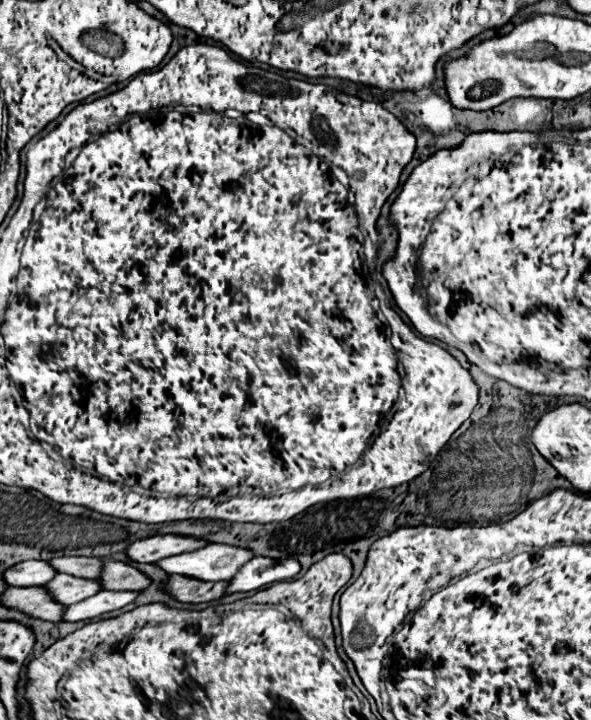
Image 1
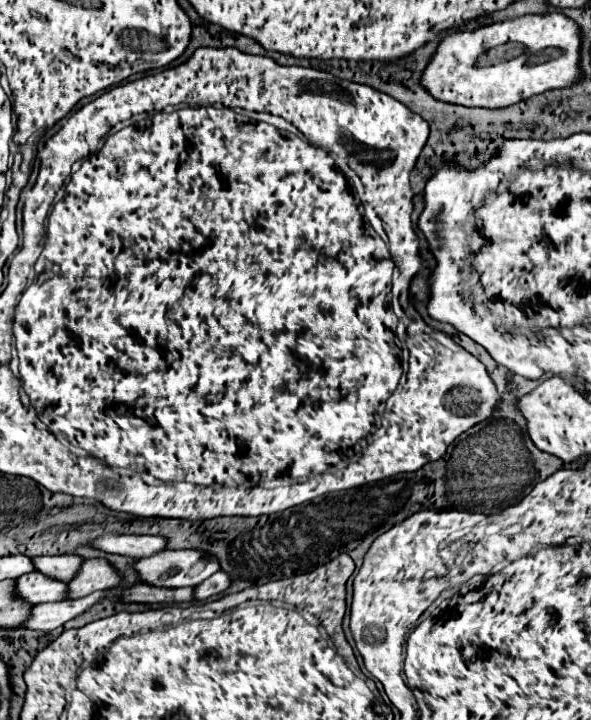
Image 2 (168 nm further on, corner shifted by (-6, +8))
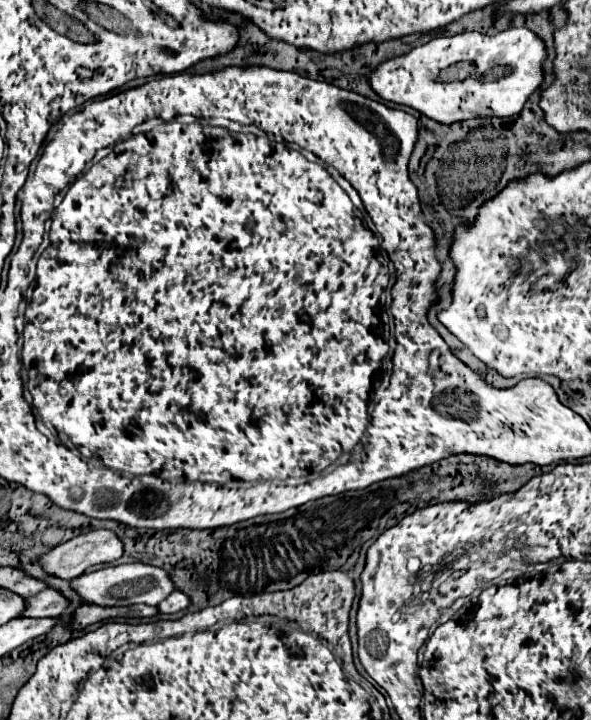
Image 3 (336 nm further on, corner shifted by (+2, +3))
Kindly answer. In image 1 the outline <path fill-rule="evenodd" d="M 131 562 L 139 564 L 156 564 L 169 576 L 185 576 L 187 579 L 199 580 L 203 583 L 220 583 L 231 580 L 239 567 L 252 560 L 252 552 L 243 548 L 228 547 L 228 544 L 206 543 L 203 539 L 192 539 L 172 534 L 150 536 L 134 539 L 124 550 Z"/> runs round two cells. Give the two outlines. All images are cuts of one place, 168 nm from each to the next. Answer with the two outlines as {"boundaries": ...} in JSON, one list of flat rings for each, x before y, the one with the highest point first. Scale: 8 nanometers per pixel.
{"boundaries":[[[172,534,150,536,134,539,124,550,131,562,139,564,156,564,162,558,176,556,206,546,203,539,192,539]],[[206,543,196,550,168,556,156,562,169,576,185,576,203,583,220,583,231,580,239,567,252,560,252,552,228,544]]]}

